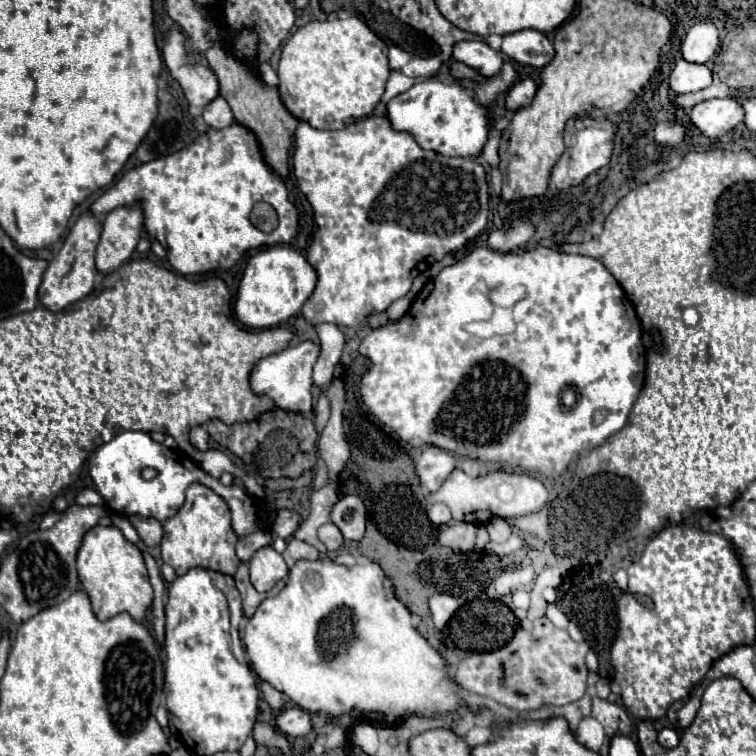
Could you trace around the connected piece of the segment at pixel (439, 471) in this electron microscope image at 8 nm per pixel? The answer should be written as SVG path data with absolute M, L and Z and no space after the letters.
M424 446L416 458L416 474L428 494L436 492L454 468L456 458L438 446Z

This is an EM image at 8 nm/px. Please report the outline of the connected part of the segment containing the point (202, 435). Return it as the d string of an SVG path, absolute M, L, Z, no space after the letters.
M196 426L190 430L190 444L198 450L206 450L208 448L208 432L202 426Z

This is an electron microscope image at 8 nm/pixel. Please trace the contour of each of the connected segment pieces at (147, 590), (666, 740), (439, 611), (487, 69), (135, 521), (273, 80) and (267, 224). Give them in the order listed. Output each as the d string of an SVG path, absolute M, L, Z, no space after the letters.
M92 526L78 548L76 570L82 588L88 592L94 614L100 620L112 618L114 614L128 612L134 620L144 620L146 610L152 604L152 584L148 578L148 568L140 548L124 538L116 526Z
M664 728L658 732L658 742L664 748L674 748L674 746L678 746L678 734L672 728Z
M434 594L430 598L430 614L436 628L444 628L456 610L458 610L458 600L450 594Z
M458 42L454 46L454 58L474 68L482 76L494 76L502 68L502 54L486 46L484 42Z
M134 514L134 516L128 516L128 520L136 528L140 540L146 546L158 546L160 544L160 540L162 540L162 524L156 518L142 518L142 516Z
M262 62L262 64L260 64L260 76L262 76L262 80L264 80L268 86L276 86L276 84L278 84L278 76L276 76L276 72L270 68L268 62Z
M256 204L252 214L250 214L250 220L254 222L254 226L258 226L262 232L270 232L278 226L278 216L276 216L276 210L270 206L270 204Z

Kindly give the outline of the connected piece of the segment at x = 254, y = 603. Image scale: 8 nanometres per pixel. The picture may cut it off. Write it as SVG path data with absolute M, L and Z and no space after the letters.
M240 564L234 580L236 580L236 586L238 586L240 594L242 594L244 614L246 614L246 618L250 618L254 614L254 610L260 606L260 602L266 598L266 594L260 594L260 592L254 590L254 586L252 586L252 582L248 578L248 564Z

